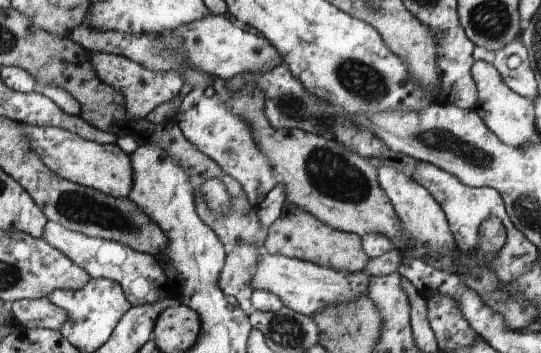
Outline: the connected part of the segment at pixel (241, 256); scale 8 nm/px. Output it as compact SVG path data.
M255 245L234 246L227 251L223 270L219 274L219 287L225 295L234 296L241 310L250 316L255 312L251 302L251 277L258 265L263 249Z

